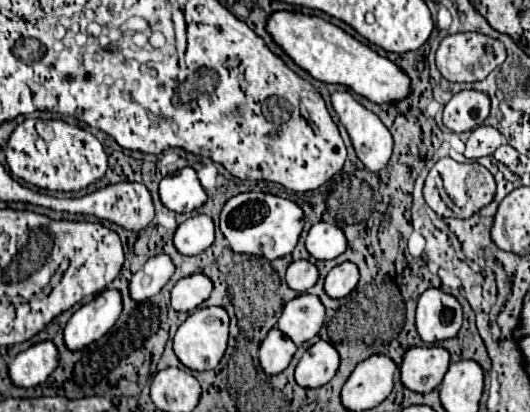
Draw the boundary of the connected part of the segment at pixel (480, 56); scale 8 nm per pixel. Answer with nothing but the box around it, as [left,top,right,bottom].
[436,33,506,83]

